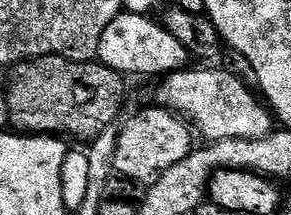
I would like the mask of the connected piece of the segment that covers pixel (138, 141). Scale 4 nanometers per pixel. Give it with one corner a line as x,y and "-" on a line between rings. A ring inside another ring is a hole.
165,106
153,107
144,109
126,125
122,124
116,142
113,171
138,186
153,184
158,177
172,170
176,162
184,162
196,144
191,125
177,112
172,112

